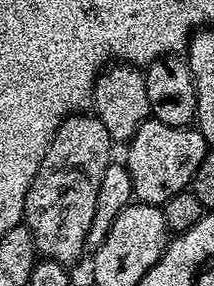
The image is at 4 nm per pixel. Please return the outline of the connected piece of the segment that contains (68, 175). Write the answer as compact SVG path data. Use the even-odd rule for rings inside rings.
M92 113L68 115L52 137L24 205L24 226L32 233L34 250L41 258L73 265L84 255L88 229L92 229L92 217L96 217L96 193L100 193L104 169L112 161L110 147L110 134Z

